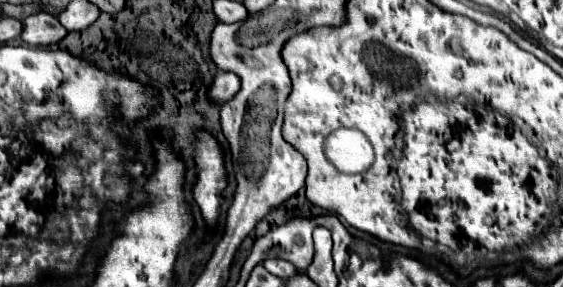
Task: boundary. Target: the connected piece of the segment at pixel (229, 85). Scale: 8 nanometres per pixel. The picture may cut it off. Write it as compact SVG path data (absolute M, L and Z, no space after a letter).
M218 73L214 77L212 89L210 89L210 97L214 101L228 101L234 97L234 93L240 89L240 81L236 77L236 73Z

